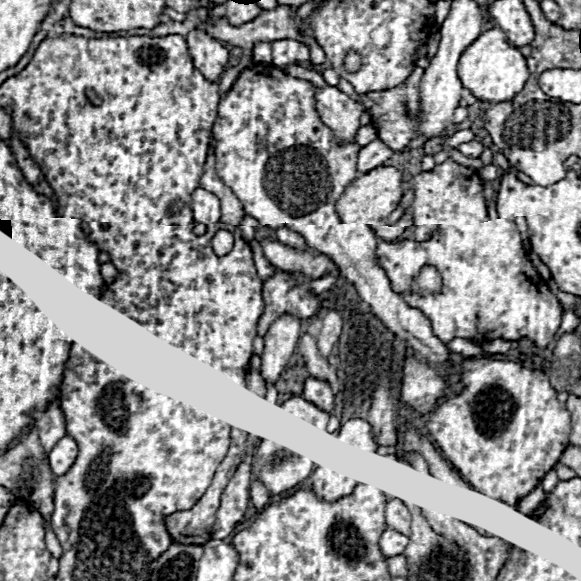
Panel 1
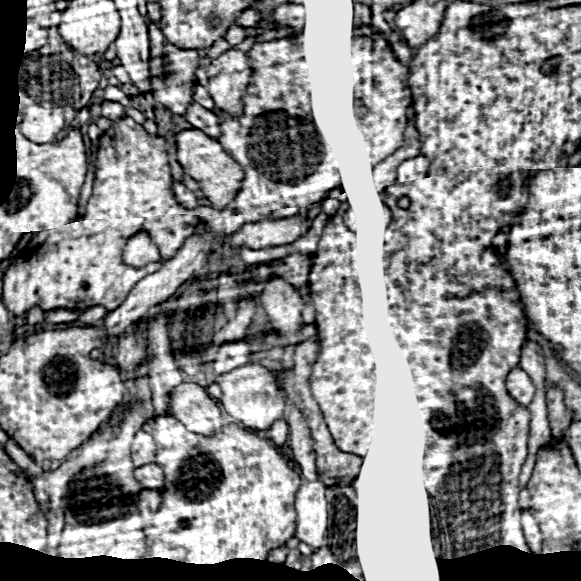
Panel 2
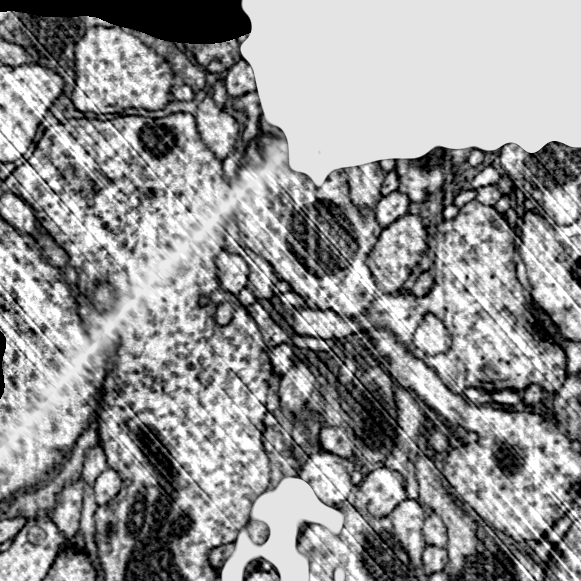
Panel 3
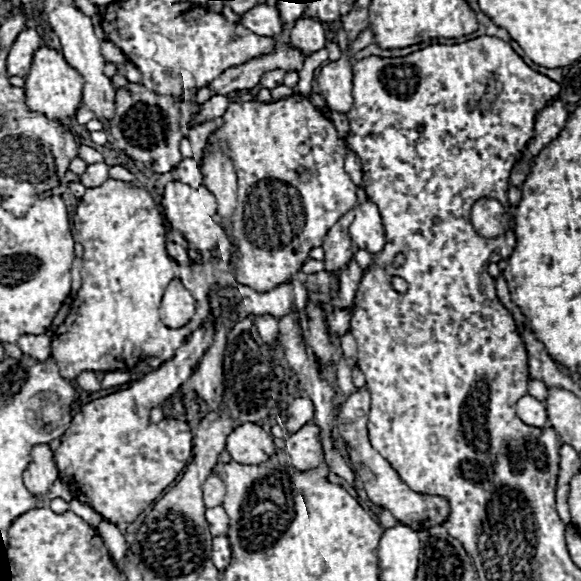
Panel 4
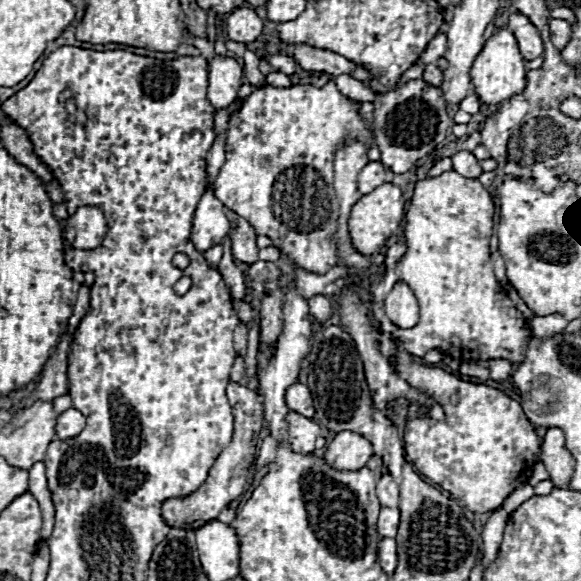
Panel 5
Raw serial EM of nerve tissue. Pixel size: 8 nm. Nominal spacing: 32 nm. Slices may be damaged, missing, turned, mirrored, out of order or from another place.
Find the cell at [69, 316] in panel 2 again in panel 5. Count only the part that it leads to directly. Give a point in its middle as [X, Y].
[473, 371]

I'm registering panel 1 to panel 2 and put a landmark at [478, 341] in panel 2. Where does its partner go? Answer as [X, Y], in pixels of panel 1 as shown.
[105, 408]

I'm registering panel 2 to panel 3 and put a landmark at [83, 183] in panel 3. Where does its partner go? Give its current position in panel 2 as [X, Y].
[567, 68]

